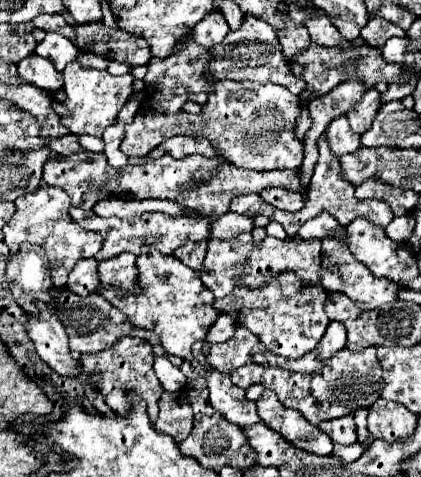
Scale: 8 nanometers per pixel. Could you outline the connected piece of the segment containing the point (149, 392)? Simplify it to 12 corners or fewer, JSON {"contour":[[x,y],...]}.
{"contour":[[125,337],[109,351],[83,355],[105,403],[127,415],[127,393],[157,421],[163,385],[153,347]]}

